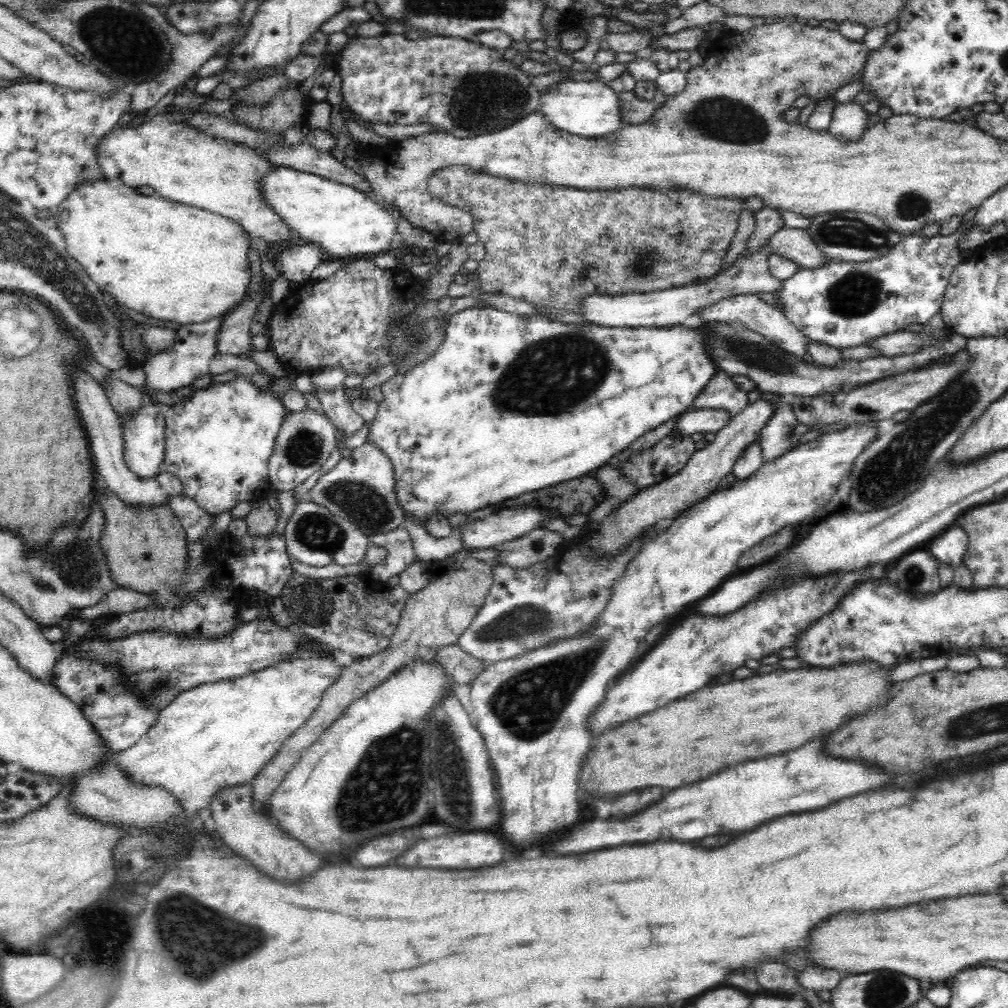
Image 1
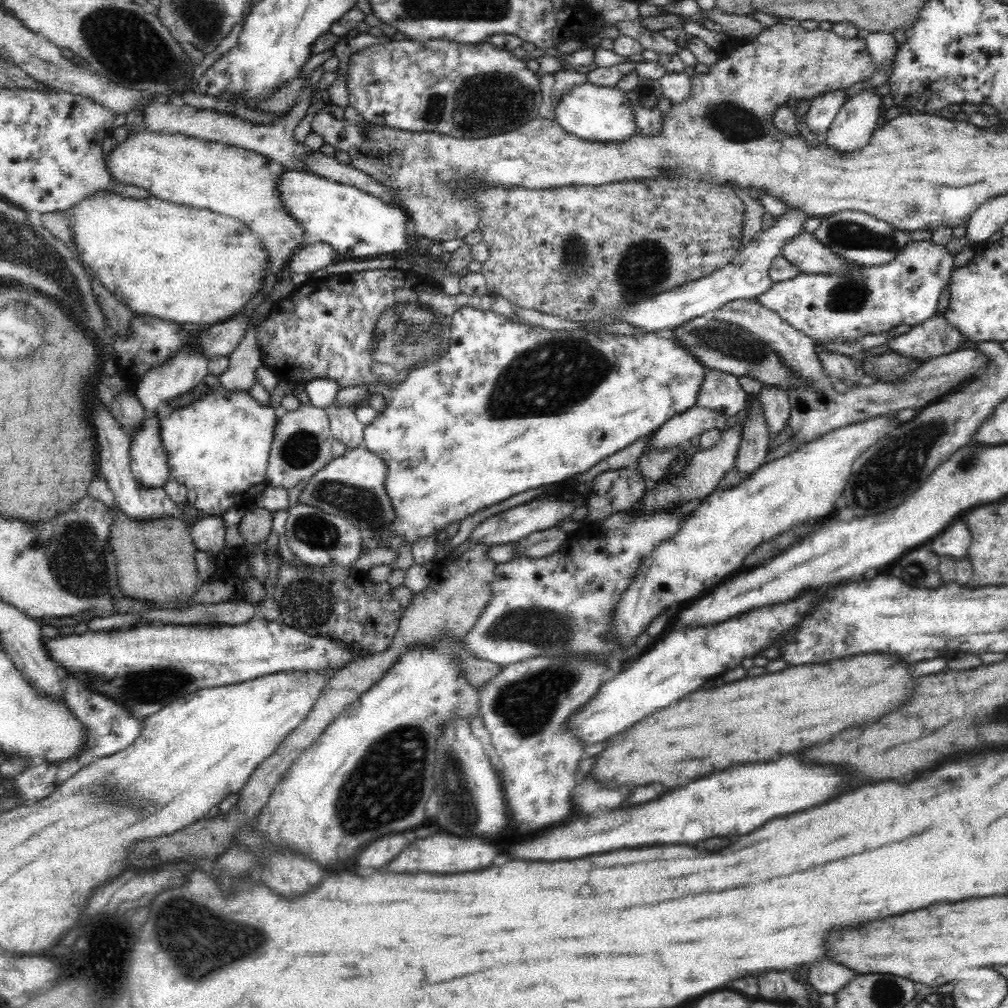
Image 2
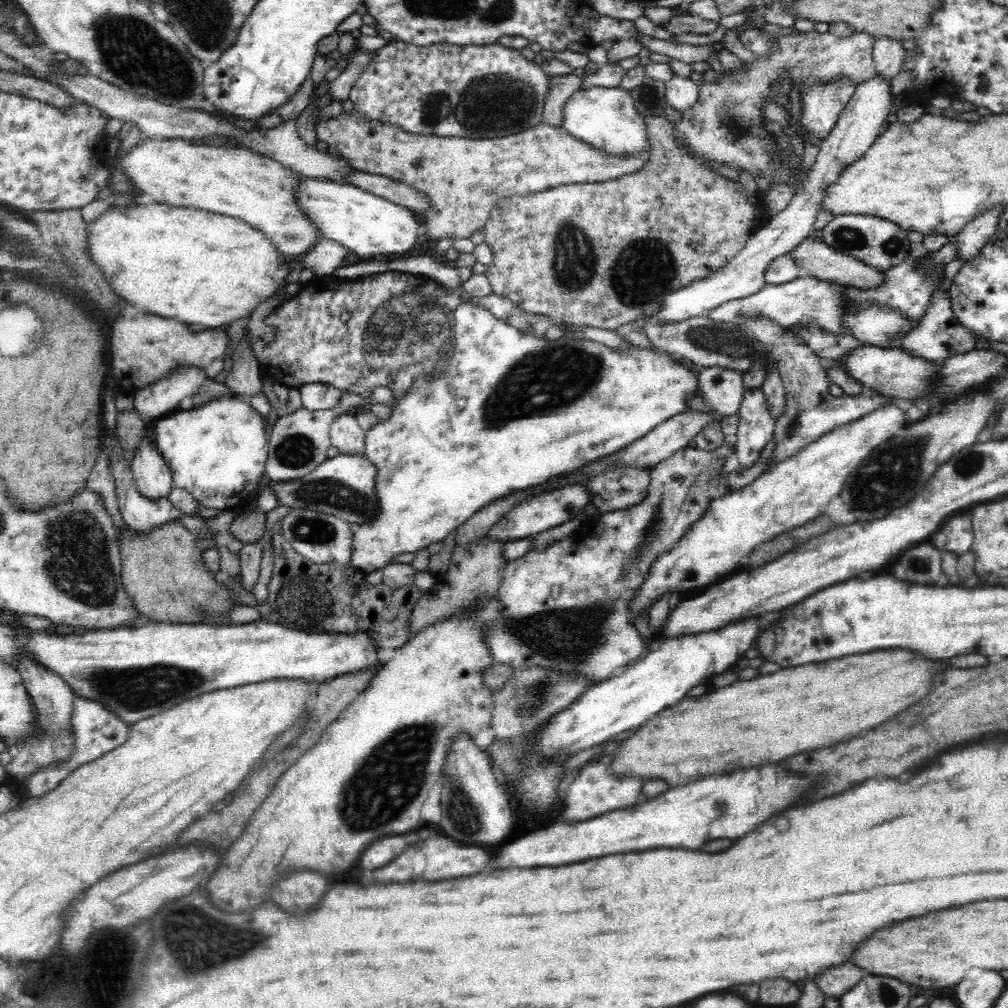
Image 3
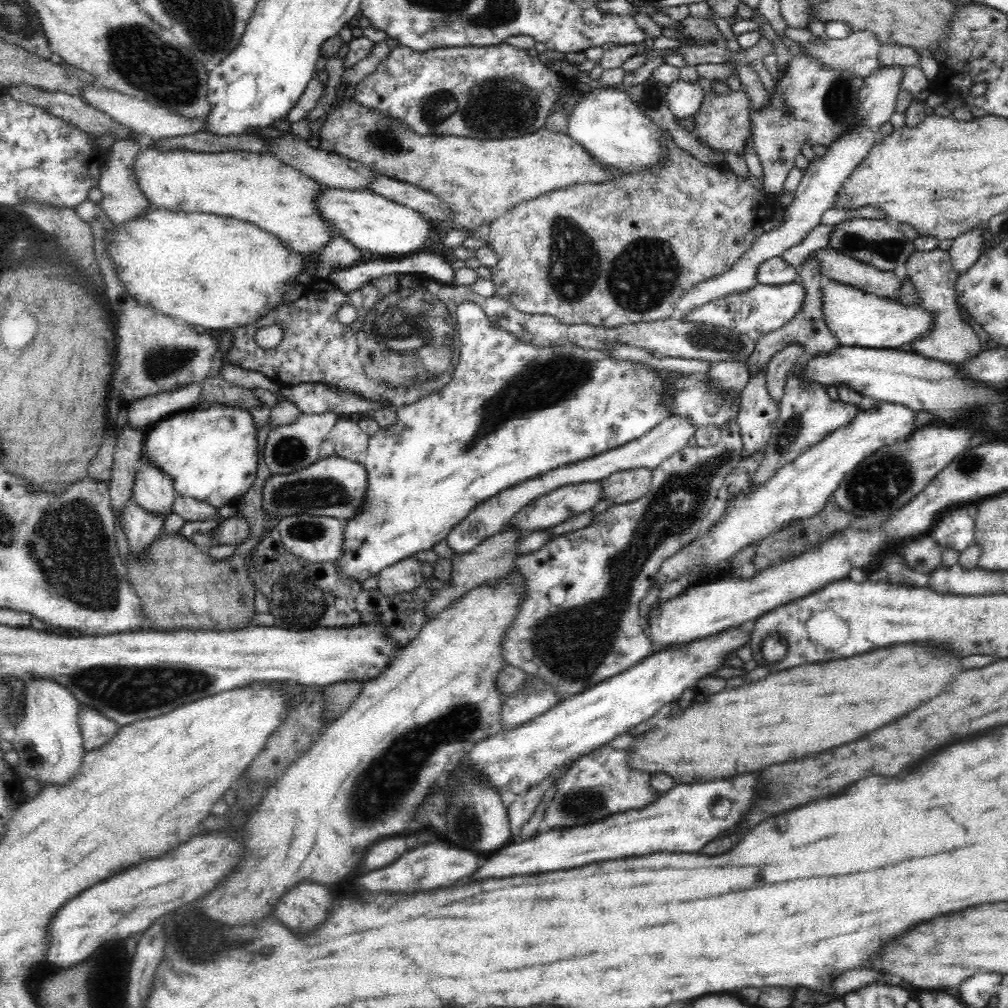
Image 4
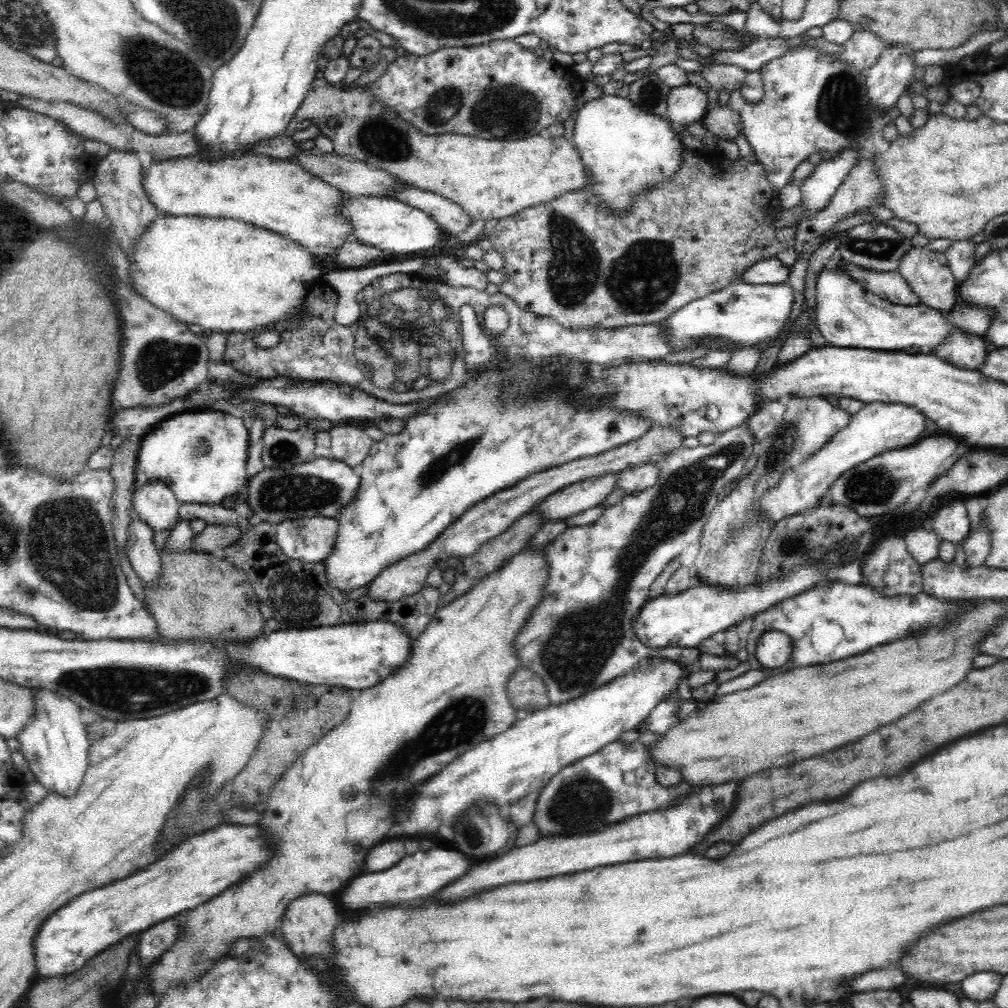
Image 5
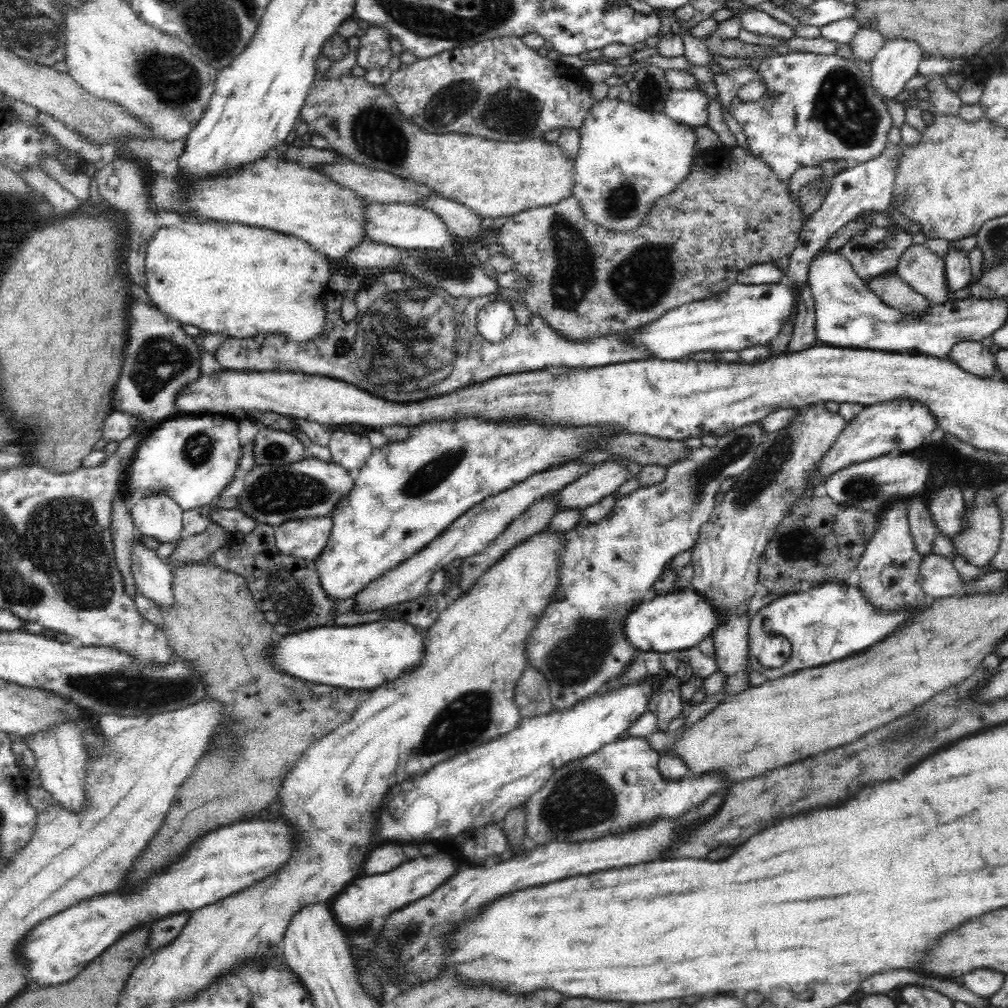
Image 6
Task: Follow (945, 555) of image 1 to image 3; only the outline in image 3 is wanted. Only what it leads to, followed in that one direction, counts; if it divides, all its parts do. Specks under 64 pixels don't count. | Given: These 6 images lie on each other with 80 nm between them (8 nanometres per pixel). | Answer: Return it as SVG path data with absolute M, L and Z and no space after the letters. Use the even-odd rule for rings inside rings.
M962 514L948 518L941 526L930 534L929 542L940 551L960 554L971 550L974 533L971 515Z

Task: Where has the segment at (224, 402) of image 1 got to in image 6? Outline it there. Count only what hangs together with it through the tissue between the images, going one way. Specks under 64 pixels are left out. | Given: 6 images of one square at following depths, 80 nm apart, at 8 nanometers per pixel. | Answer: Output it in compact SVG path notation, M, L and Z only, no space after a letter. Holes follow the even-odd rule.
M222 415L178 416L168 418L152 428L137 447L124 476L124 484L119 488L124 500L138 494L140 498L152 495L168 495L180 508L185 510L207 509L217 501L225 486L232 482L238 468L243 447L238 440L240 421Z

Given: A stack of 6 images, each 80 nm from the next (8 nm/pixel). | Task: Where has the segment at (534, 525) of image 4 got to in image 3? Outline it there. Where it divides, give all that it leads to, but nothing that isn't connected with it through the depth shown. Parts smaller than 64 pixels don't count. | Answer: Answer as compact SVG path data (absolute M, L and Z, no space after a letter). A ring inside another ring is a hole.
M587 483L570 484L554 488L548 492L538 493L514 507L507 515L504 515L504 518L496 521L491 526L487 536L499 538L499 540L508 540L509 542L537 535L546 529L581 516L582 510L590 504L591 494L589 494Z

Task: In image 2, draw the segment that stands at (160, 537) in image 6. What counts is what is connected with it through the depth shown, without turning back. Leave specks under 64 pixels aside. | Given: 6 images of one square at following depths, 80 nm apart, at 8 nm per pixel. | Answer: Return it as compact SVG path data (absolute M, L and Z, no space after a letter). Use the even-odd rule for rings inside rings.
M146 412L141 429L132 433L130 438L130 464L134 478L144 488L162 489L171 474L160 439L157 413Z

